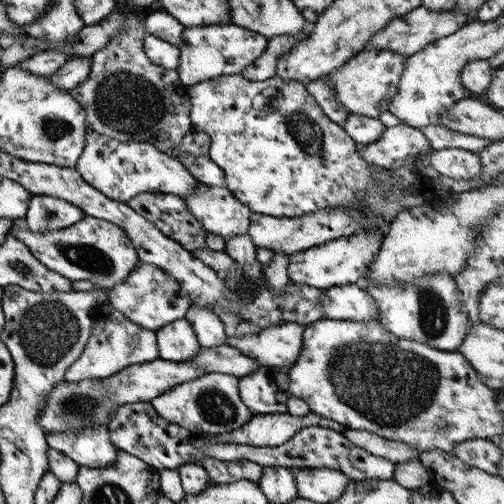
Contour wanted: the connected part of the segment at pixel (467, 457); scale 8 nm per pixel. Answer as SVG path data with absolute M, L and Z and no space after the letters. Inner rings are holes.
M471 439L453 445L452 455L461 462L483 470L487 474L496 474L496 464L503 450L487 439Z

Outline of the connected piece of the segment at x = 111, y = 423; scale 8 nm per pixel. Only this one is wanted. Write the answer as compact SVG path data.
M149 401L119 405L105 425L111 444L119 451L127 451L156 469L176 469L187 457L200 454L198 445L187 442L187 430L161 418Z

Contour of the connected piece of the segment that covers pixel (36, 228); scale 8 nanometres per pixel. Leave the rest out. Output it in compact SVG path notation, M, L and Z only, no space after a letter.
M32 195L24 214L29 232L35 234L55 232L57 229L75 224L75 221L83 217L83 211L78 206L47 195Z

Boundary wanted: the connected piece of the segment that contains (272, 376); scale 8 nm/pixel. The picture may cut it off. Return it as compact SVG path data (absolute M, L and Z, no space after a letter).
M261 365L238 378L240 401L253 415L285 413L288 374L277 366Z

